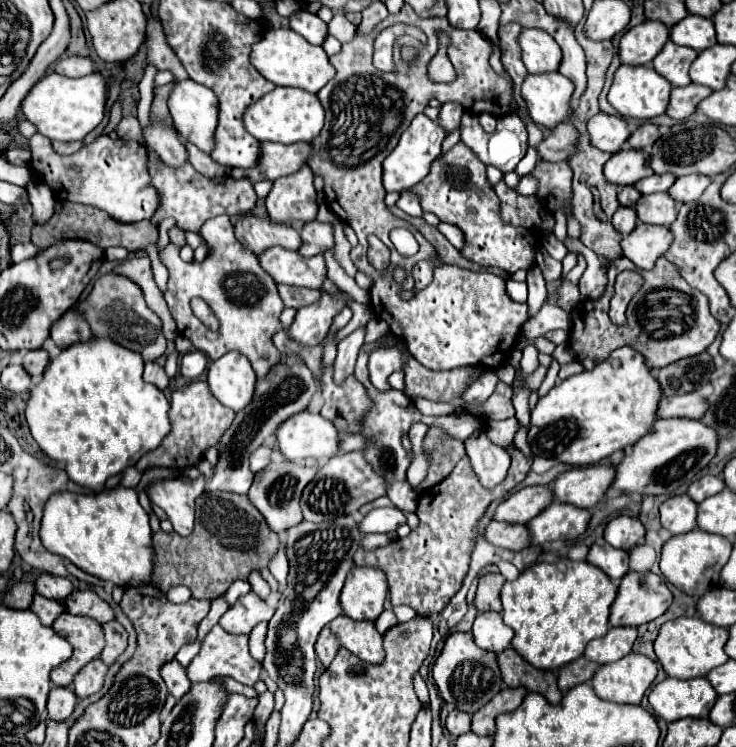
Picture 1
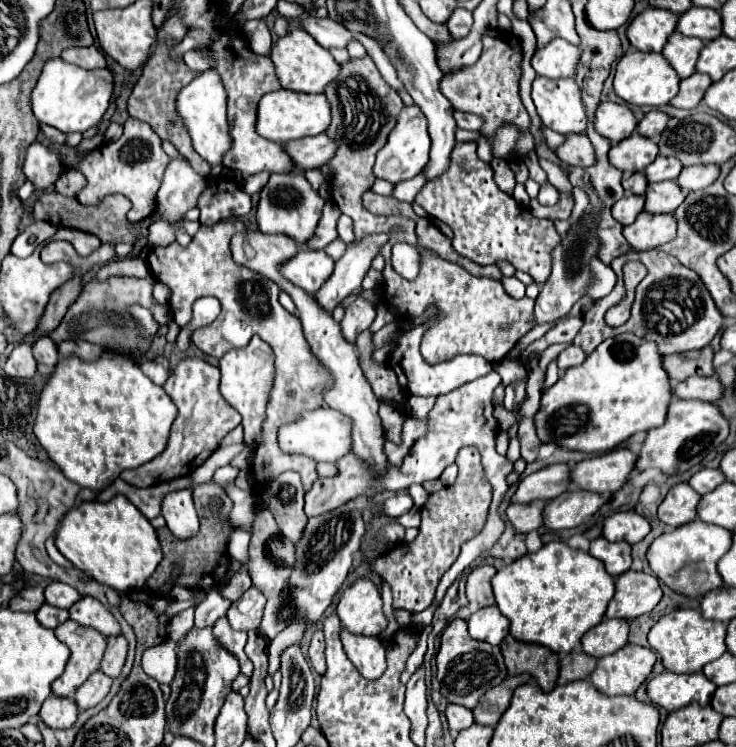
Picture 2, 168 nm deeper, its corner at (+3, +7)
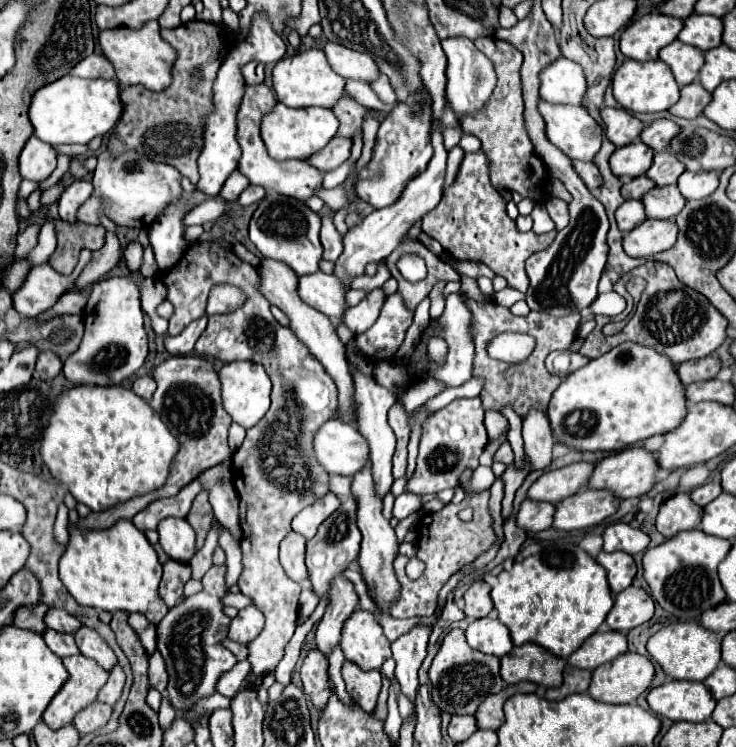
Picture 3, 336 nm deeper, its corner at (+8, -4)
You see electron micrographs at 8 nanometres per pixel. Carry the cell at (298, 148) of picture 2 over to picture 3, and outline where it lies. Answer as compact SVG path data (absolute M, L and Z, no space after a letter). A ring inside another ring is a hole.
M333 137L321 151L317 151L315 155L309 155L307 163L325 173L325 171L337 169L341 163L345 163L349 159L349 155L351 155L351 141Z

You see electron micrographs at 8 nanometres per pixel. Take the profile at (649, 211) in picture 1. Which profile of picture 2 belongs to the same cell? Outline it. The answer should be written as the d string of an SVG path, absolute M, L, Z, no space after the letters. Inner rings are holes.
M674 180L648 184L646 190L646 206L644 210L650 214L670 214L684 202L684 192Z

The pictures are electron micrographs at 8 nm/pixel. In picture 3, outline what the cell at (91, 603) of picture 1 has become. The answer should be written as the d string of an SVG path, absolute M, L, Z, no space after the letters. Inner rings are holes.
M85 625L79 627L79 631L75 633L75 643L83 655L95 659L107 671L117 663L113 649L107 645L107 641L95 629L89 629Z

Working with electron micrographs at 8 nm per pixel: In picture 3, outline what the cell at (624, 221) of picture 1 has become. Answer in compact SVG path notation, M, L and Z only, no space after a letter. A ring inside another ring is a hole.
M625 201L617 211L615 211L615 219L617 219L617 227L621 233L629 233L633 231L637 225L641 225L647 215L643 211L643 203L641 201Z

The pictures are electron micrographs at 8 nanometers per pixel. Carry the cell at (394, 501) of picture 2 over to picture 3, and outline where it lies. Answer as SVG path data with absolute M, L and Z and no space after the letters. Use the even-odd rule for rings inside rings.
M401 493L395 499L395 507L393 507L393 517L395 519L405 519L411 513L415 513L417 509L421 509L421 497L419 495L411 495L411 493Z

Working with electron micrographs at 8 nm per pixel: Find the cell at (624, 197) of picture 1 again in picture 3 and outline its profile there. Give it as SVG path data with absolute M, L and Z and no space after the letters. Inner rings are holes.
M645 175L643 177L635 177L635 179L631 179L629 183L625 183L623 187L621 187L621 195L625 197L625 199L641 199L649 189L653 189L655 187L655 183L651 183L651 179L647 179Z

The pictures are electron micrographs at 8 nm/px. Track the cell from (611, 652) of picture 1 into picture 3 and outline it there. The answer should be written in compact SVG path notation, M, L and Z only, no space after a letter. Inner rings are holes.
M603 629L593 633L567 661L579 669L597 669L603 663L613 661L615 657L627 653L627 639L619 631Z

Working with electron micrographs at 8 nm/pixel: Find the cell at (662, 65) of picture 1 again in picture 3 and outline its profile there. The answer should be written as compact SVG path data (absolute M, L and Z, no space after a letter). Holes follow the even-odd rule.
M675 39L673 43L669 43L667 47L661 49L659 59L671 67L679 87L685 87L695 81L701 65L703 65L703 51Z

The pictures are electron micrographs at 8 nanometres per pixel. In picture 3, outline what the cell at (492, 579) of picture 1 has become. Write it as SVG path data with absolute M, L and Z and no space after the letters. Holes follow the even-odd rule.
M475 581L465 591L465 615L467 619L485 617L493 609L493 601L489 597L491 587L485 581Z

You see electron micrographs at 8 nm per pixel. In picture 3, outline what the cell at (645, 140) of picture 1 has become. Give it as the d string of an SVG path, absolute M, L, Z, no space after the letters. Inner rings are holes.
M657 119L649 127L645 127L639 135L639 139L649 145L651 149L665 149L669 141L677 135L679 127L669 119Z

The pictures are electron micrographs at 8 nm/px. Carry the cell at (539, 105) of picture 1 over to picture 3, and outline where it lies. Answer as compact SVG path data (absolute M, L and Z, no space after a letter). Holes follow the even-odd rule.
M539 99L539 113L545 119L547 139L567 157L593 161L601 147L603 129L581 105L555 105Z

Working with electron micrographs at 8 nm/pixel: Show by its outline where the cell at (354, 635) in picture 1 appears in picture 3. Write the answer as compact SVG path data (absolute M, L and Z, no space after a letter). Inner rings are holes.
M343 663L343 679L347 685L347 693L365 709L373 711L377 705L377 697L381 691L381 673L379 669L363 671L357 663Z

